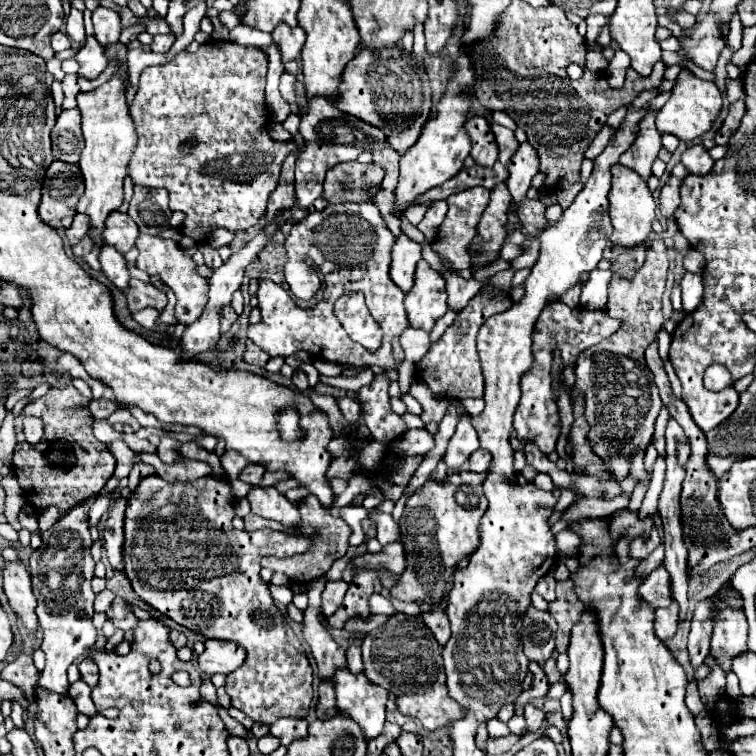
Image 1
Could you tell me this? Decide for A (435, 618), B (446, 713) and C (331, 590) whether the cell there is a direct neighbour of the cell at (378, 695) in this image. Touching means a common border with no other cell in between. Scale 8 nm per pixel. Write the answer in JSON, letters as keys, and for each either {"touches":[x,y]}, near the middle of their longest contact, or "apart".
{"A":"apart","B":{"touches":[376,684]},"C":"apart"}

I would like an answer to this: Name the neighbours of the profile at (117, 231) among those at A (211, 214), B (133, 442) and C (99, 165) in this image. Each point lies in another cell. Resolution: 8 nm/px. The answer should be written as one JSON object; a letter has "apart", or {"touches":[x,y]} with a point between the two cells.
{"A":"apart","B":"apart","C":{"touches":[104,226]}}

